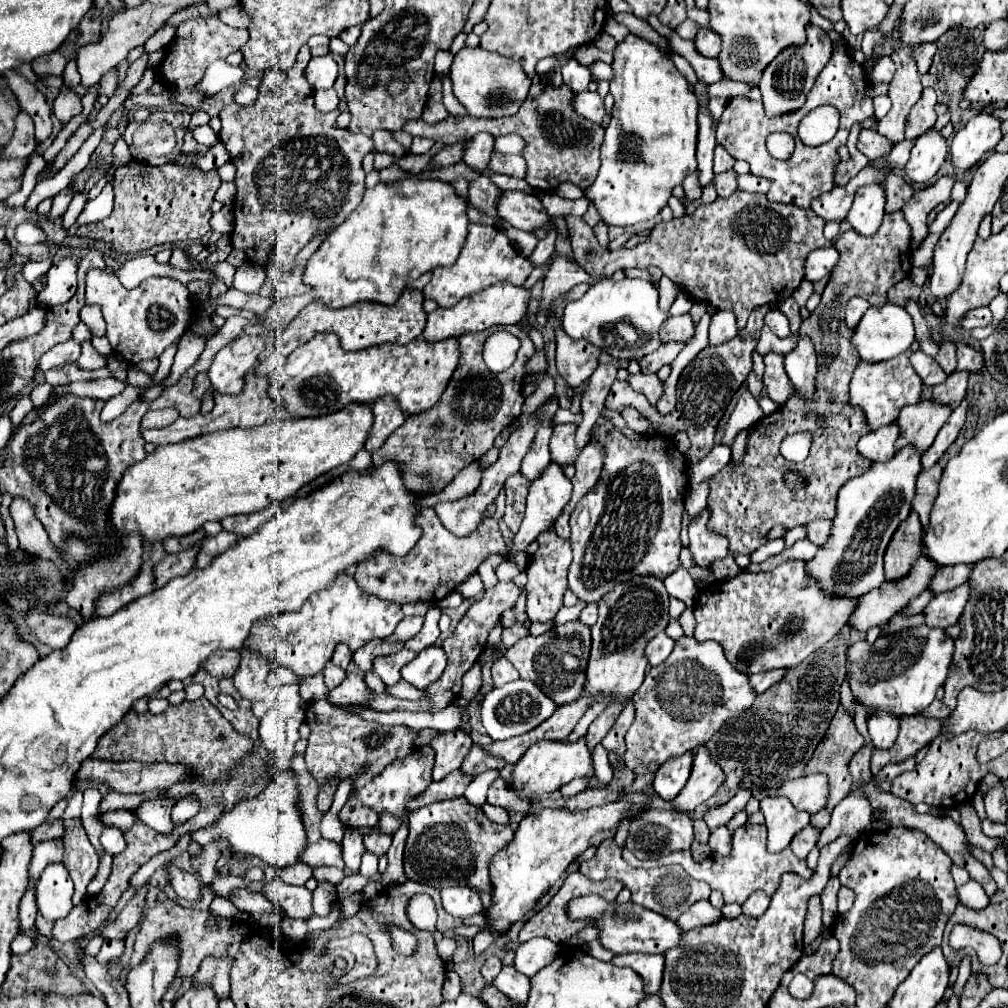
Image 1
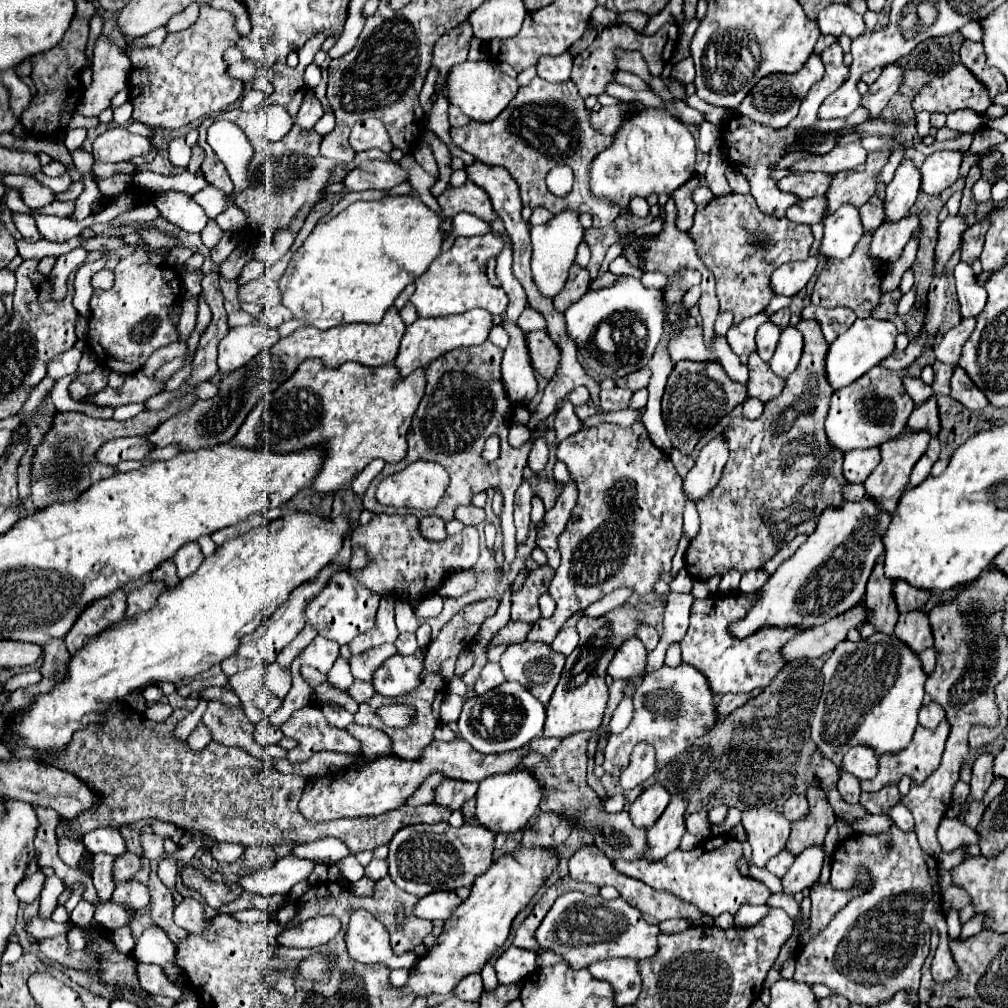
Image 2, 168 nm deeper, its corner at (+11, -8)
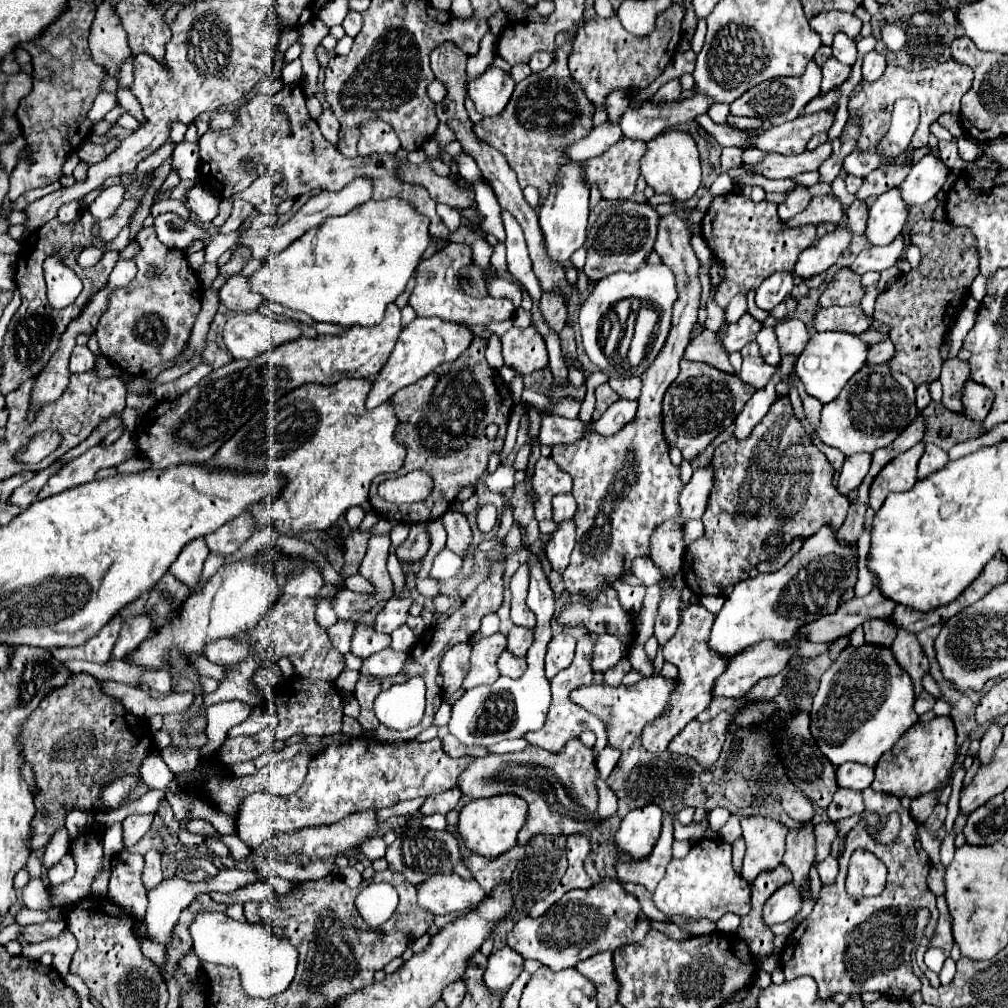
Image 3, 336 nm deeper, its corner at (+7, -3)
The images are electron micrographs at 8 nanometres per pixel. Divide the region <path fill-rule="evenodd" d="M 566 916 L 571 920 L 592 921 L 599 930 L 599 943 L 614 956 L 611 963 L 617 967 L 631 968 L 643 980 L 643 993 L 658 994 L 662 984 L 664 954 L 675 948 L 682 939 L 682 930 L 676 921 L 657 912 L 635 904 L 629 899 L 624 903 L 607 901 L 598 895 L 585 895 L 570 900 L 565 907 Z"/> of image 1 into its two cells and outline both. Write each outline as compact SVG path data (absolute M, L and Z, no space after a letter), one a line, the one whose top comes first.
M585 895L570 900L565 907L566 916L571 920L592 921L593 926L599 930L599 943L614 955L629 953L662 954L675 948L682 939L682 930L676 921L657 912L635 904L629 899L624 903L616 900L607 901L598 895Z
M644 953L614 955L611 963L617 967L631 968L639 974L643 980L644 994L658 994L663 979L664 955Z

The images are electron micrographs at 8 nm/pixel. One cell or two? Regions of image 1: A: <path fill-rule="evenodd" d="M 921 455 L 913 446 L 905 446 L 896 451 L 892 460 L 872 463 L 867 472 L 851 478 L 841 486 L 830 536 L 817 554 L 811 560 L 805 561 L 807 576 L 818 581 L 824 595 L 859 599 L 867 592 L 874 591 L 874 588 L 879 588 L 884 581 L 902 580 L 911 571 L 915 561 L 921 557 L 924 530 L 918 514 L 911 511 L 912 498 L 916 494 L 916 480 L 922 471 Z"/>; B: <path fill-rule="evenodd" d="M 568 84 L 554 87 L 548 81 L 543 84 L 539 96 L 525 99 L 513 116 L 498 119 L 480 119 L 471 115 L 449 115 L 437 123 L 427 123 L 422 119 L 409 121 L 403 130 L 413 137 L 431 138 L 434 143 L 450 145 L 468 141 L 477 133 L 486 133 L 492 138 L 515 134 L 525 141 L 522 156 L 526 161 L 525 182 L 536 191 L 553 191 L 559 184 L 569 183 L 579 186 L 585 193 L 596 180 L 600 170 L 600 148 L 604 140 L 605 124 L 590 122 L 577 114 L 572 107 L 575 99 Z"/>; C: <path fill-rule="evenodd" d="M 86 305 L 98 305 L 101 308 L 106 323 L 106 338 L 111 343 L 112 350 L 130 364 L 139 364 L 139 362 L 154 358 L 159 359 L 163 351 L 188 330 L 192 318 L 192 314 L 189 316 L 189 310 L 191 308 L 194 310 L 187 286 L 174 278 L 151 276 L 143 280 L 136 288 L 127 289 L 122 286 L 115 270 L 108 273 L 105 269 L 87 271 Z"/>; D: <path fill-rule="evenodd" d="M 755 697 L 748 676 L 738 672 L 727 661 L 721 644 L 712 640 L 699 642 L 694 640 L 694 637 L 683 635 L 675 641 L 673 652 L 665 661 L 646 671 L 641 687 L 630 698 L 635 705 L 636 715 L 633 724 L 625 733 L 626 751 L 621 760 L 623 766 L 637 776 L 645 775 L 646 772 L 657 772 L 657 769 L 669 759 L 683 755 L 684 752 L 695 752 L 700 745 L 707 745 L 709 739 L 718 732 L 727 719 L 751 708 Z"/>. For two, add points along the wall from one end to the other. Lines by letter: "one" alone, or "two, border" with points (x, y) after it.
A: two, border (911, 511), (898, 525), (884, 551), (883, 574), (885, 580)
B: one
C: one
D: one

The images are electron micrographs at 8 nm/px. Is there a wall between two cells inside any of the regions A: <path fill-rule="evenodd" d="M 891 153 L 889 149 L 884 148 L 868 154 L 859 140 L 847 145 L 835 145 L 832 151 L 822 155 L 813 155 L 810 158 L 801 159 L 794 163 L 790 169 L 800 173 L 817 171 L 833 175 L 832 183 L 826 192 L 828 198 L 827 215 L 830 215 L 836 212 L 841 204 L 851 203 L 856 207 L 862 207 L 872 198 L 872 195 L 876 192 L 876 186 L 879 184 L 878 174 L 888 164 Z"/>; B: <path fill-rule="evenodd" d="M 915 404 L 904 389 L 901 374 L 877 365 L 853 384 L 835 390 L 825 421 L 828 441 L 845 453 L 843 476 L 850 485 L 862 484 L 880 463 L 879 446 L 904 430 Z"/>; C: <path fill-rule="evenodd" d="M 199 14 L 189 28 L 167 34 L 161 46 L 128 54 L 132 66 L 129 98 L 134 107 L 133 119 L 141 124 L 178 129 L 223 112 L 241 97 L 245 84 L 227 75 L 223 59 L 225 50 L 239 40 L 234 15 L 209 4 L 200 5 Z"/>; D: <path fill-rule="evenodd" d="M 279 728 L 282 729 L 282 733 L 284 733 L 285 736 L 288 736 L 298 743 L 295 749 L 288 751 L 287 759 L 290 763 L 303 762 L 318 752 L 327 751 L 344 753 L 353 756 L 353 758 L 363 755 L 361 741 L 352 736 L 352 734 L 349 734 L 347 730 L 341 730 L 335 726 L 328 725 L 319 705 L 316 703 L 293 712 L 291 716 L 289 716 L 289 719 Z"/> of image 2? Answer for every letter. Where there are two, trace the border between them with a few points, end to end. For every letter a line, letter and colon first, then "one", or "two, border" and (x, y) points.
A: two, border (868, 154), (865, 161), (859, 166), (838, 171), (833, 175)
B: two, border (878, 447), (856, 447), (845, 453)
C: one
D: one

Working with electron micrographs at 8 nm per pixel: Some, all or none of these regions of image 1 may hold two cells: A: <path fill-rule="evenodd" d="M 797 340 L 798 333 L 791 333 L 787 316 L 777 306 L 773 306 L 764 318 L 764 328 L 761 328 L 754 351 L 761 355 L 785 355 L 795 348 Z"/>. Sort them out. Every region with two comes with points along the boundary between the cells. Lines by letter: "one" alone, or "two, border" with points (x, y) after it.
A: two, border (764, 325), (778, 337), (784, 338), (791, 333)

